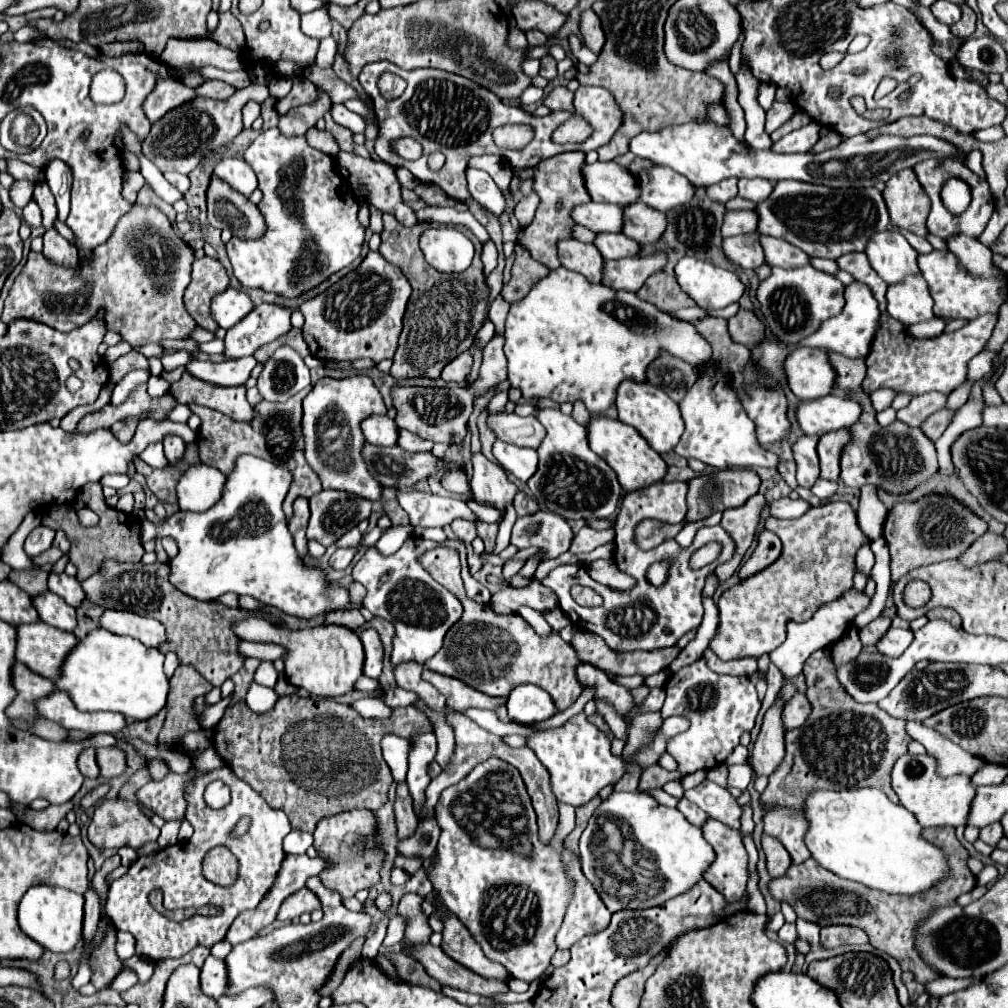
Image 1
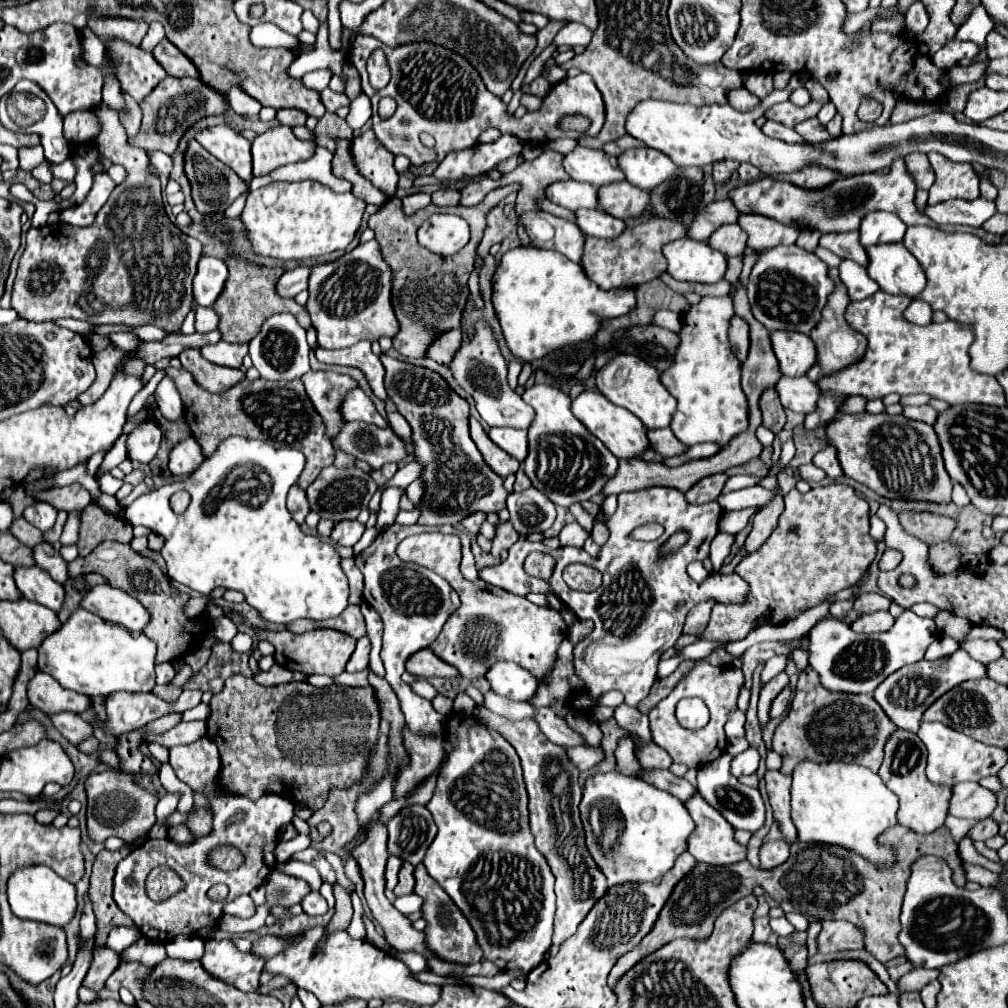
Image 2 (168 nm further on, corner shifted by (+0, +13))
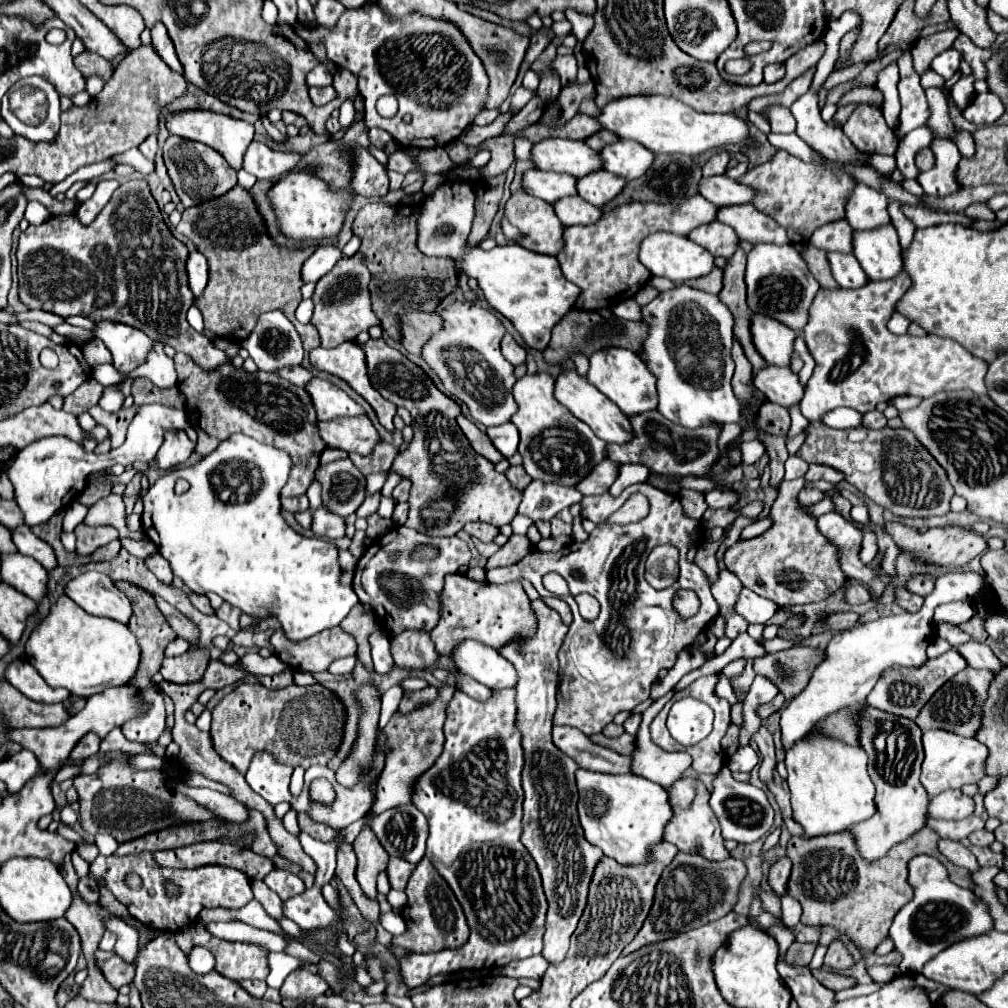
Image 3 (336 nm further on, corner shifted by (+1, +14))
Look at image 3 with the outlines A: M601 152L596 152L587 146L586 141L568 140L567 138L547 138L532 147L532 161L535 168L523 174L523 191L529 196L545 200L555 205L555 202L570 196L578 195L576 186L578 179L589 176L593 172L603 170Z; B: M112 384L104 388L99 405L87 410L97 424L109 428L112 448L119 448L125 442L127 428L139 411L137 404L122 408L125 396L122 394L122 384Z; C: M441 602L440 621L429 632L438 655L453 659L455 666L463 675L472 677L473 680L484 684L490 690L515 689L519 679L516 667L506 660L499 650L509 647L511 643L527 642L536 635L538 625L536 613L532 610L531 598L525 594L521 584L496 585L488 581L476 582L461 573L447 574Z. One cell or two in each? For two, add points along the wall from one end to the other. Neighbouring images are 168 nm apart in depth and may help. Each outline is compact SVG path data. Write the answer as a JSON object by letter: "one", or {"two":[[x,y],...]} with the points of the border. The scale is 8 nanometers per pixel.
{"A":{"two":[[535,168],[568,173],[577,179]]},"B":{"two":[[99,404],[106,412],[114,412],[122,408]]},"C":{"two":[[498,651],[475,639],[466,639],[454,650],[453,658]]}}

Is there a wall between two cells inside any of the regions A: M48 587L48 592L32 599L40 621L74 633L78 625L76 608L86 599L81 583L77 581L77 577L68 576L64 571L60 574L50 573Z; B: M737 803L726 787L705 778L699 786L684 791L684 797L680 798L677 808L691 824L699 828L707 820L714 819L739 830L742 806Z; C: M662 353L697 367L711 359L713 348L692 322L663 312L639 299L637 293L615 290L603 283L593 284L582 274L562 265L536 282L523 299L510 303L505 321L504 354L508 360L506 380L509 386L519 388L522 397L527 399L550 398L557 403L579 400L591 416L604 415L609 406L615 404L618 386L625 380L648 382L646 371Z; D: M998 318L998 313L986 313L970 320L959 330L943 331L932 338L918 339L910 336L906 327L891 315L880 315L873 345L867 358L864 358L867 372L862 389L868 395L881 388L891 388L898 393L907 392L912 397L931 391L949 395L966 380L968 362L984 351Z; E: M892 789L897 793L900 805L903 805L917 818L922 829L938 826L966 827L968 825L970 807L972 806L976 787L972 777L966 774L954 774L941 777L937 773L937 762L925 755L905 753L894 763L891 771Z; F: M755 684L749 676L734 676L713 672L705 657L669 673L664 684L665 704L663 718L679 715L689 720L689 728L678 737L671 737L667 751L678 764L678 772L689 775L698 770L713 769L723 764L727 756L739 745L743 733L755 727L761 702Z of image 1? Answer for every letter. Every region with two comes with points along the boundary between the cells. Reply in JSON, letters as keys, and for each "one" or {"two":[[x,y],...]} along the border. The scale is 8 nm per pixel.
{"A":{"two":[[49,591],[56,593],[75,609]]},"B":{"two":[[684,797],[700,807],[710,818]]},"C":"one","D":"one","E":"one","F":"one"}

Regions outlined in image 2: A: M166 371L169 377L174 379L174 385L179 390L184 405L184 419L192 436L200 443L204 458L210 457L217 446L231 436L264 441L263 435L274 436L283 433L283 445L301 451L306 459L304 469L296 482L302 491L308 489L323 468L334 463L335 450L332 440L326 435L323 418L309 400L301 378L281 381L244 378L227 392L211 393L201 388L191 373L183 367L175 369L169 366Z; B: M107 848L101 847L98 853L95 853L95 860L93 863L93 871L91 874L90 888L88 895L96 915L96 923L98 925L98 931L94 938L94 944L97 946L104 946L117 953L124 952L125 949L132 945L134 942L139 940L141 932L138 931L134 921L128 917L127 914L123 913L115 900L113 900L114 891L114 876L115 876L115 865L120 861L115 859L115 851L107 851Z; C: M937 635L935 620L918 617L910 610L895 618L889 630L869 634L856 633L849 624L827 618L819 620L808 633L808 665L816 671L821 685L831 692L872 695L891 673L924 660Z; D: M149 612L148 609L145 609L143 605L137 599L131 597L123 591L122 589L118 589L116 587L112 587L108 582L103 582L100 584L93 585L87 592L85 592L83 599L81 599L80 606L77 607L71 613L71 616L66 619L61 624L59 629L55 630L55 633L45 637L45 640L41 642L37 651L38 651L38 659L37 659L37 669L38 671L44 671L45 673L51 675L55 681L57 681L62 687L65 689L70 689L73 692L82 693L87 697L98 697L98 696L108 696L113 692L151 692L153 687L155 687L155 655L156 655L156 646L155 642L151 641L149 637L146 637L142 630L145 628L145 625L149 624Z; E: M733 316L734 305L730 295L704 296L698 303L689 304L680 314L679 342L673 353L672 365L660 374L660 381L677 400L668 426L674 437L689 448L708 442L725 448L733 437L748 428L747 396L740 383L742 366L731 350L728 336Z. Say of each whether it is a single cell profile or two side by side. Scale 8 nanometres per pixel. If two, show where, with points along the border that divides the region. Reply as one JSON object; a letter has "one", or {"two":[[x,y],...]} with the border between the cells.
{"A":"one","B":{"two":[[135,928],[127,925],[115,926],[106,935],[104,946]]},"C":"one","D":{"two":[[79,606],[87,608],[105,620],[141,632]]},"E":"one"}

